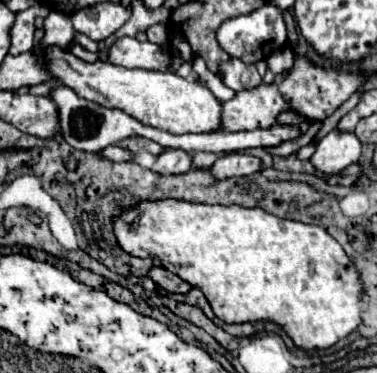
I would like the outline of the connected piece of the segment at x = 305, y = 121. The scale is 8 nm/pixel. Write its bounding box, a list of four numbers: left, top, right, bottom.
[276,110,314,134]

